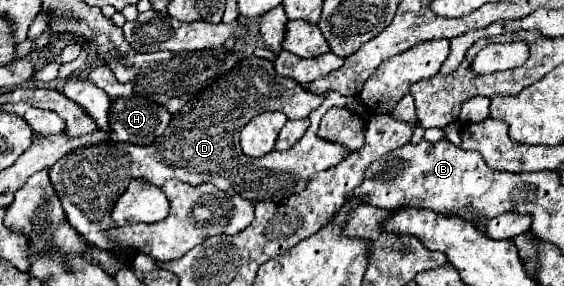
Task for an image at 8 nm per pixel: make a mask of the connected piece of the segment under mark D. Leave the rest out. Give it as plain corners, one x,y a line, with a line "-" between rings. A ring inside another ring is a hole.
244,57
212,87
190,99
190,103
174,113
168,129
156,143
140,147
120,141
104,141
70,151
68,181
54,181
54,189
62,201
68,223
88,243
108,251
116,249
118,245
110,243
102,231
114,227
110,221
110,209
114,207
118,195
126,191
128,181
134,177
150,179
158,187
162,187
168,179
180,179
192,185
214,183
222,191
238,191
238,195
248,201
286,199
296,191
302,191
310,177
334,167
349,155
348,149
341,144
328,143
317,136
320,119
332,105
354,111
362,105
362,99
334,91
308,91
300,83
294,83
294,79
280,77
274,71
272,61
260,57
-
266,111
282,111
288,119
310,115
310,126
305,136
291,149
273,150
262,159
250,159
248,155
242,155
240,131
252,117

